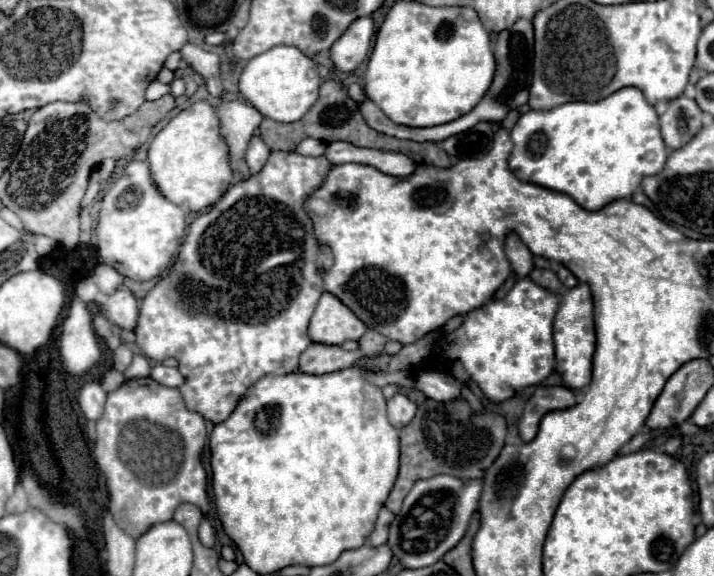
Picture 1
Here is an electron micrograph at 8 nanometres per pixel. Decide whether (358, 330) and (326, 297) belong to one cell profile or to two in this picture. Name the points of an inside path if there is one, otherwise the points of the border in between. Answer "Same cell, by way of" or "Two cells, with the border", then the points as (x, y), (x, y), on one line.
Same cell, by way of (355, 334)

